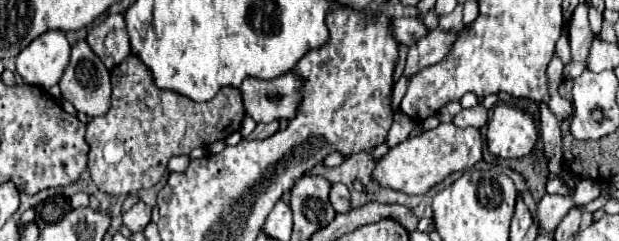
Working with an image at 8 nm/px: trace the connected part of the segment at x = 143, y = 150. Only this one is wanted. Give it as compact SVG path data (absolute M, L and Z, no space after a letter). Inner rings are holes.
M129 55L123 63L119 63L115 69L111 69L111 85L113 85L113 101L111 109L103 117L95 117L87 123L87 143L91 147L89 153L89 173L93 183L109 195L129 195L137 193L139 189L153 187L161 175L167 171L167 163L175 155L189 155L195 147L209 147L211 143L229 137L231 133L239 131L241 121L245 117L241 91L237 87L223 87L211 101L197 103L185 95L179 95L175 91L159 89L153 83L151 71L141 63L137 55ZM109 141L121 141L125 147L125 157L119 163L107 163L103 159L103 147Z

